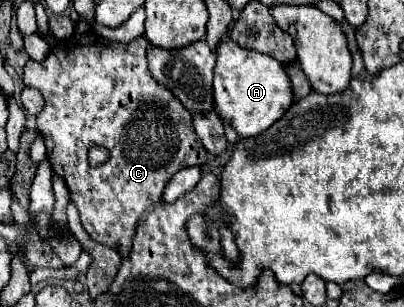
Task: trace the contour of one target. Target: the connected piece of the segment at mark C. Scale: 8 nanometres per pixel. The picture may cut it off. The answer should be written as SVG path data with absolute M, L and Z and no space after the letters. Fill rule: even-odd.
M95 32L73 34L69 40L59 42L59 44L47 54L47 58L45 58L43 62L33 62L33 60L29 60L27 66L25 66L25 76L23 76L23 84L25 84L25 86L37 88L37 90L43 94L43 98L45 98L45 106L43 106L43 110L37 114L37 130L43 134L43 140L45 140L45 146L47 146L47 158L49 158L49 162L51 162L53 172L55 172L57 176L61 176L61 178L65 180L67 188L69 188L70 198L75 202L75 206L77 206L81 224L85 232L87 232L93 240L97 240L97 242L101 242L101 244L105 244L105 246L117 248L121 256L127 256L127 254L129 254L129 250L131 250L131 238L133 238L133 234L135 234L135 224L137 224L137 220L161 200L163 190L165 190L167 182L171 180L171 176L173 176L177 170L181 170L181 168L203 166L203 164L207 162L207 150L203 148L201 140L197 138L197 134L195 134L195 130L193 130L191 114L183 108L183 104L181 104L167 88L159 86L159 84L151 78L151 74L149 74L149 70L147 70L147 58L145 58L147 46L149 46L149 42L147 42L145 36L141 36L141 38L137 38L137 40L129 42L129 44L123 44L123 42L107 40L107 38L103 38L103 36L95 34ZM91 144L103 146L103 148L107 148L107 150L111 152L111 158L109 158L105 164L97 166L97 168L91 168L91 166L89 166L87 150L89 150Z

